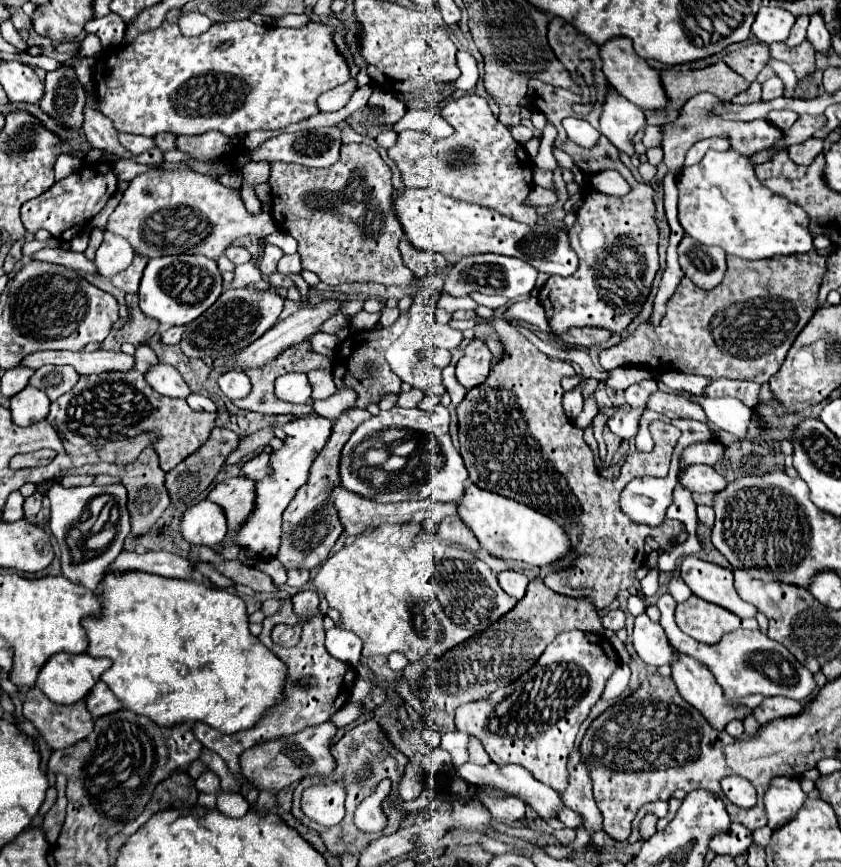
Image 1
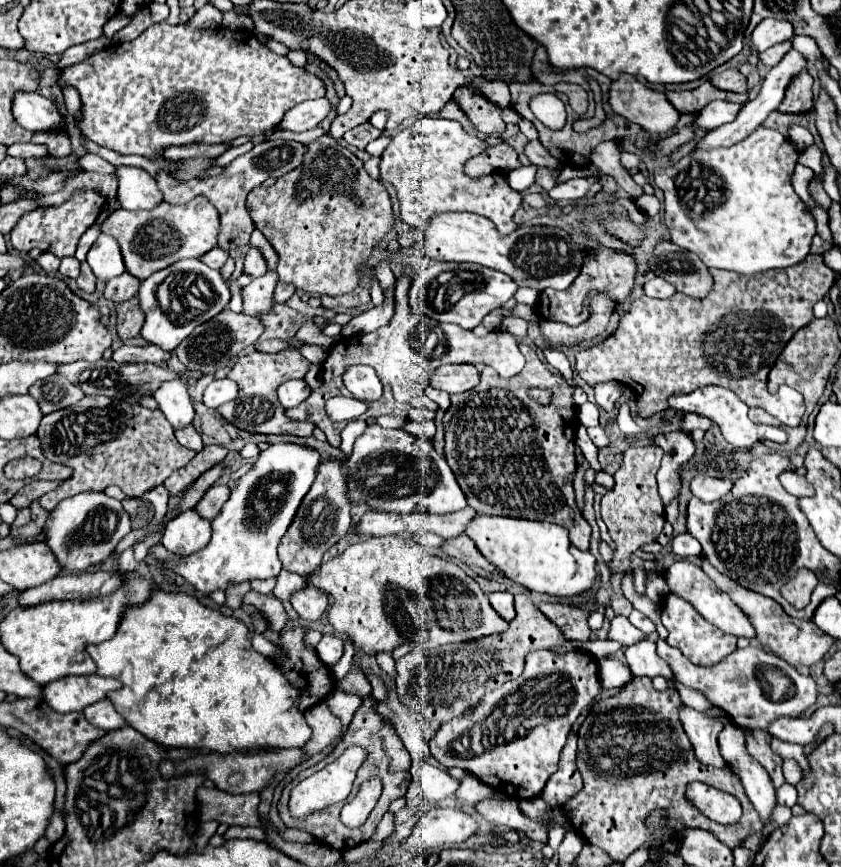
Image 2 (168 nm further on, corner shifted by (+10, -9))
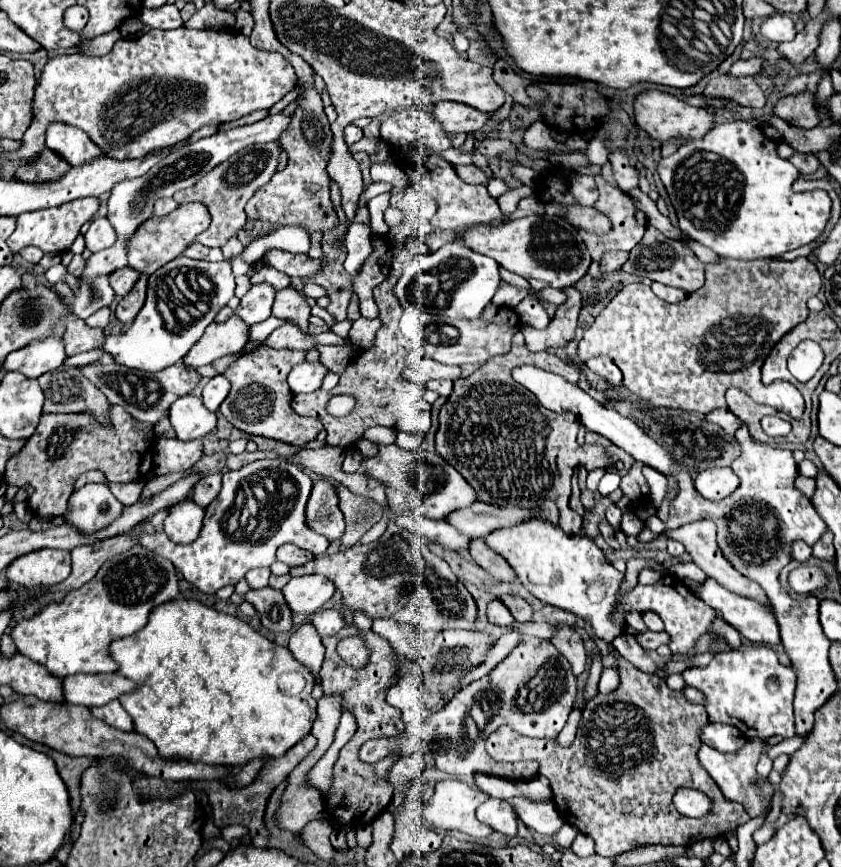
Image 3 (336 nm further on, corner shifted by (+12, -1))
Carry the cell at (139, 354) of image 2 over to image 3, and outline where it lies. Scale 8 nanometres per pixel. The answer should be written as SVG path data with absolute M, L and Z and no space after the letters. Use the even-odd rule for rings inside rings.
M99 349L90 350L84 352L84 354L76 354L76 356L68 356L64 360L64 364L66 366L72 366L72 368L80 368L80 366L98 363L101 365L109 365L115 362L110 354L106 354Z

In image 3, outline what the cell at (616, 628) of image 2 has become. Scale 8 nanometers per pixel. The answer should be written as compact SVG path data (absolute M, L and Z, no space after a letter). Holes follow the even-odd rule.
M644 632L644 634L638 634L636 640L642 644L642 648L646 650L656 650L660 644L668 644L670 638L668 638L668 632Z

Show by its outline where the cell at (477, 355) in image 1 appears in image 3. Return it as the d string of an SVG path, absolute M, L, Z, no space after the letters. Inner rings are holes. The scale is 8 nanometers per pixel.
M426 356L422 360L418 360L414 366L404 370L404 378L414 384L426 384L428 380L434 380L434 378L456 380L458 376L460 376L460 366L446 366L432 358L426 358Z

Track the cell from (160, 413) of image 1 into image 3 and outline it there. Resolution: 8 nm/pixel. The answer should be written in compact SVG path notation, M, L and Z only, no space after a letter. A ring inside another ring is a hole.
M112 406L110 410L110 426L100 426L90 414L44 414L32 438L26 442L20 454L12 456L6 466L6 480L16 486L32 486L34 494L28 498L30 510L40 518L56 518L66 512L68 498L72 494L74 482L80 474L88 470L100 470L108 478L108 482L132 482L152 470L152 446L146 438L152 424L134 420L122 406Z

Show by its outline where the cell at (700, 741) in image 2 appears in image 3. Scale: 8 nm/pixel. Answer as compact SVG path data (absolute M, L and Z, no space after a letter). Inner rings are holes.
M755 738L747 740L746 744L735 754L723 754L706 744L702 744L700 752L698 752L698 760L700 764L706 768L706 772L712 776L712 780L718 784L718 788L722 790L722 794L730 800L730 802L738 802L744 806L744 810L750 814L750 818L758 818L758 816L766 816L770 812L770 802L774 796L774 786L770 784L770 780L764 780L758 776L756 766L760 759L760 750L763 749L763 740Z

